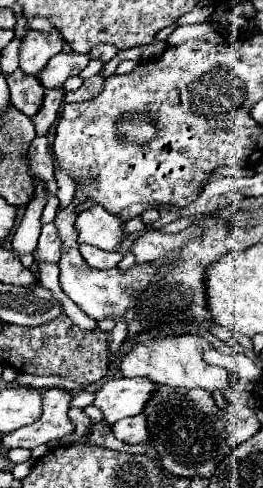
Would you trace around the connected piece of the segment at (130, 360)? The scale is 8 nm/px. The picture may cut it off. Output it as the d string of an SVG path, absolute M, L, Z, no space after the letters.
M182 335L182 337L166 337L166 339L150 339L138 343L120 363L120 371L124 377L146 377L154 383L184 387L184 389L204 389L208 393L220 391L224 393L230 387L232 375L228 375L222 367L212 367L202 359L202 353L210 349L210 343L198 335Z

